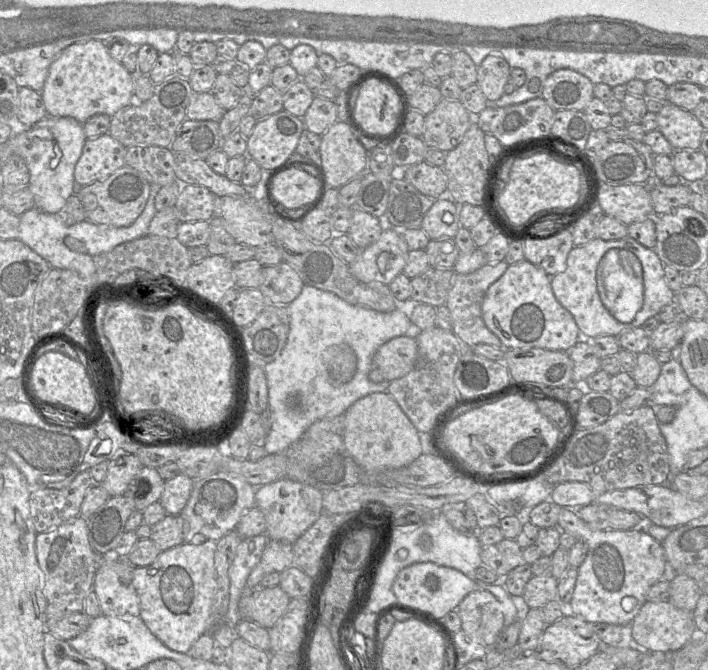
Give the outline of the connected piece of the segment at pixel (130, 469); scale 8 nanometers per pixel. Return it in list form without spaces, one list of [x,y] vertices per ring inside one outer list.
[[[119,454],[109,461],[105,480],[100,484],[110,497],[123,495],[143,464],[134,454]]]

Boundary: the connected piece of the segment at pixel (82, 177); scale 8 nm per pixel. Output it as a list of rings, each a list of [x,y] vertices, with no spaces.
[[[109,133],[86,139],[82,154],[74,170],[74,178],[79,186],[104,181],[126,165],[125,148]]]

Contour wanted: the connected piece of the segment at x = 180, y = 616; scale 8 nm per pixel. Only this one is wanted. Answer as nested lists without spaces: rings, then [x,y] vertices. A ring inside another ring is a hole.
[[[217,541],[182,543],[162,551],[156,560],[145,567],[134,568],[133,585],[139,596],[139,616],[150,631],[169,649],[188,653],[199,637],[212,630],[212,606],[217,590],[215,552]]]

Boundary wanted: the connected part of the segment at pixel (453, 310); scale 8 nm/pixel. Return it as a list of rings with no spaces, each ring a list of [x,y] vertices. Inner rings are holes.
[[[505,260],[499,261],[497,263],[485,263],[482,267],[476,271],[468,274],[455,274],[452,286],[448,292],[445,305],[448,307],[451,317],[452,317],[452,331],[453,333],[461,339],[468,346],[475,346],[477,344],[489,344],[493,347],[503,350],[514,349],[514,348],[505,348],[501,340],[488,329],[482,319],[482,302],[485,296],[485,293],[489,286],[498,280],[508,268],[508,263]]]

